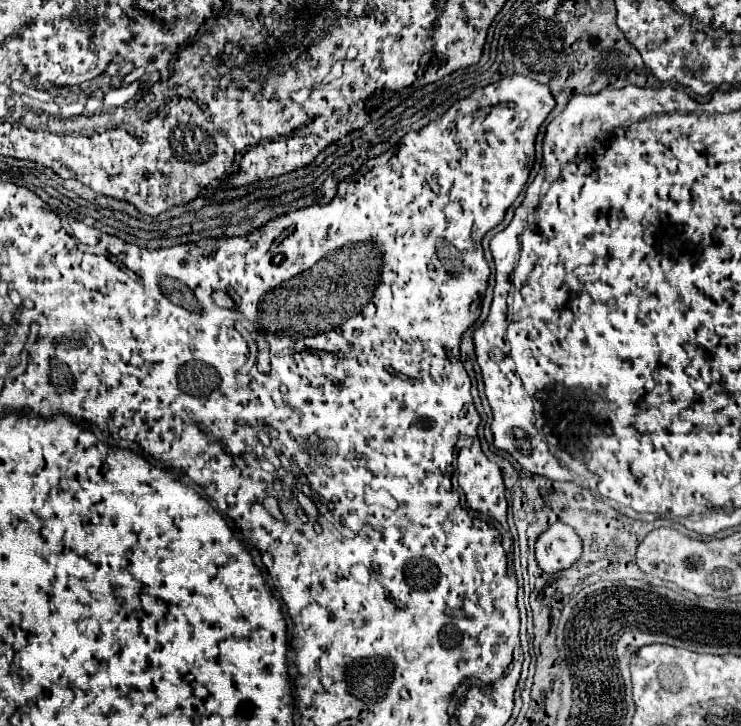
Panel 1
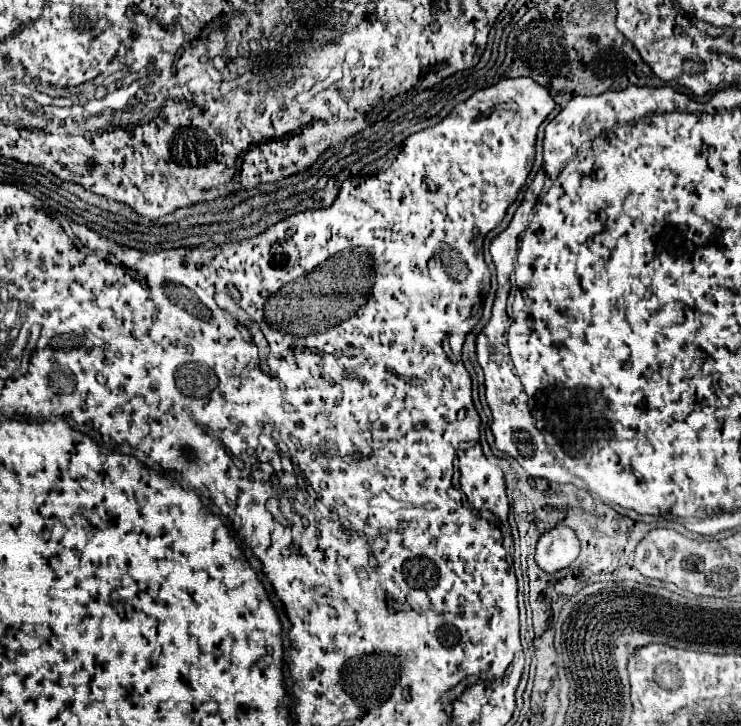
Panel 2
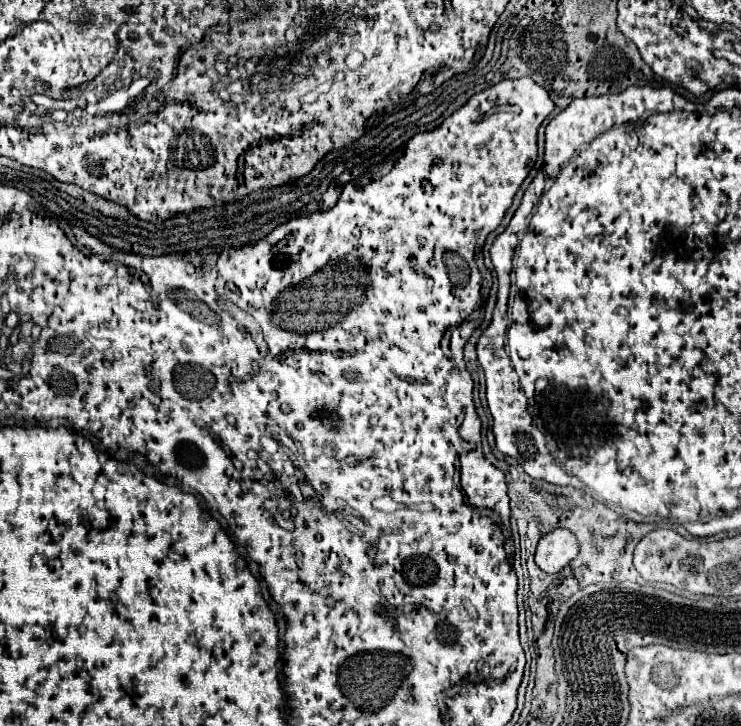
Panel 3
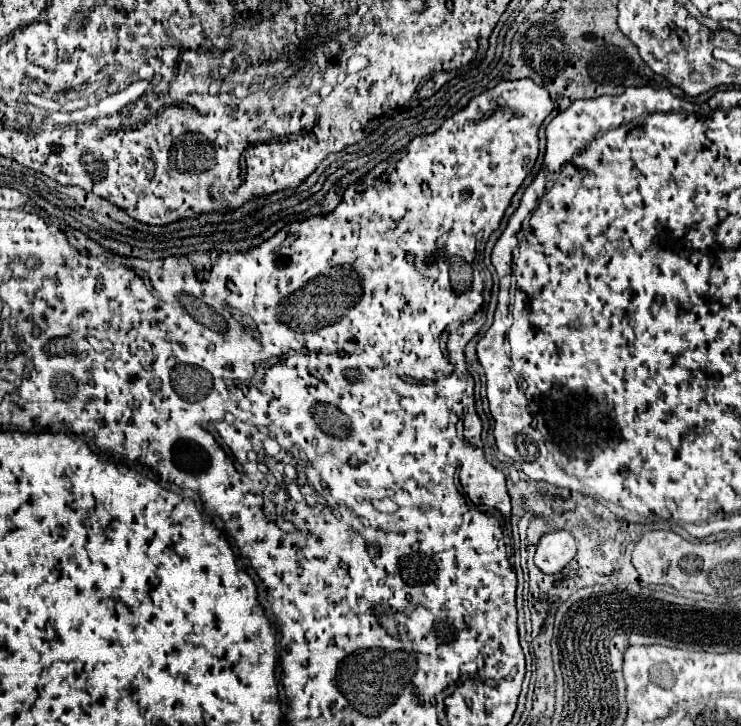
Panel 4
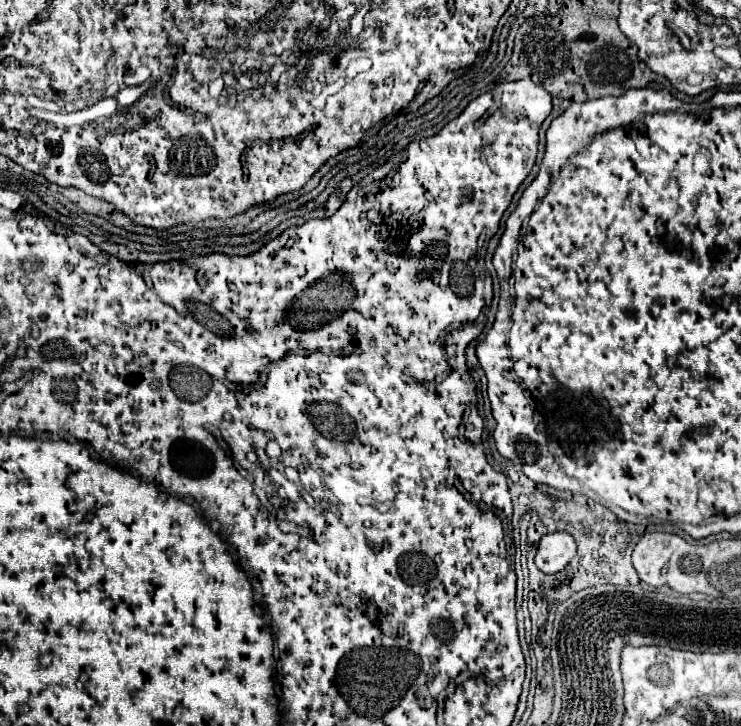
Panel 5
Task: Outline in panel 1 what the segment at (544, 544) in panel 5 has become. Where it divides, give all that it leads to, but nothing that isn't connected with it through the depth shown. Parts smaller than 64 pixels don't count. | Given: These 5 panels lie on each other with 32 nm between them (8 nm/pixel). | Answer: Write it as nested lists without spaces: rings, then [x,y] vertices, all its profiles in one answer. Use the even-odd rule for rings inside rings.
[[[556,522],[536,540],[536,562],[544,572],[570,568],[582,554],[582,540],[568,524]]]

